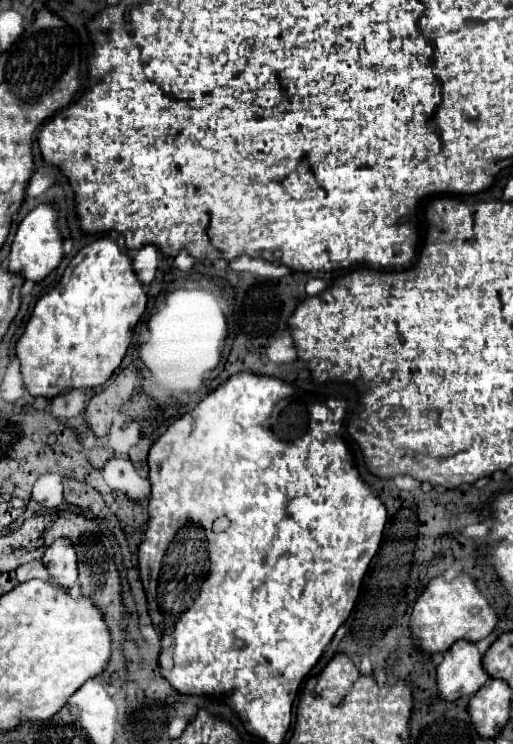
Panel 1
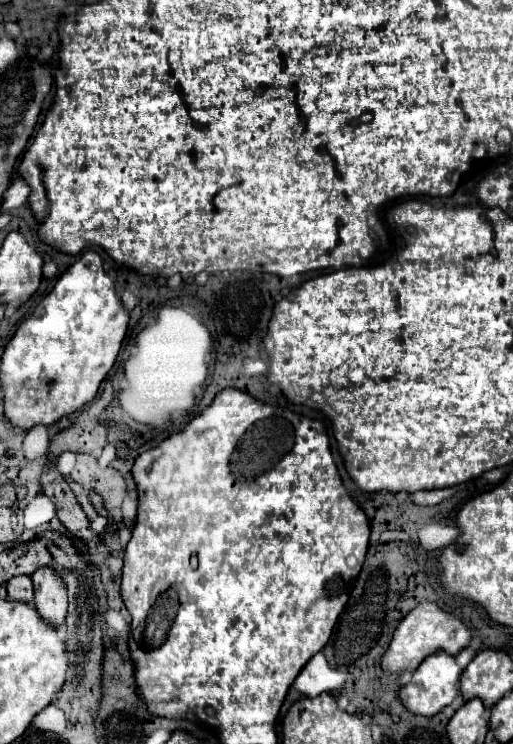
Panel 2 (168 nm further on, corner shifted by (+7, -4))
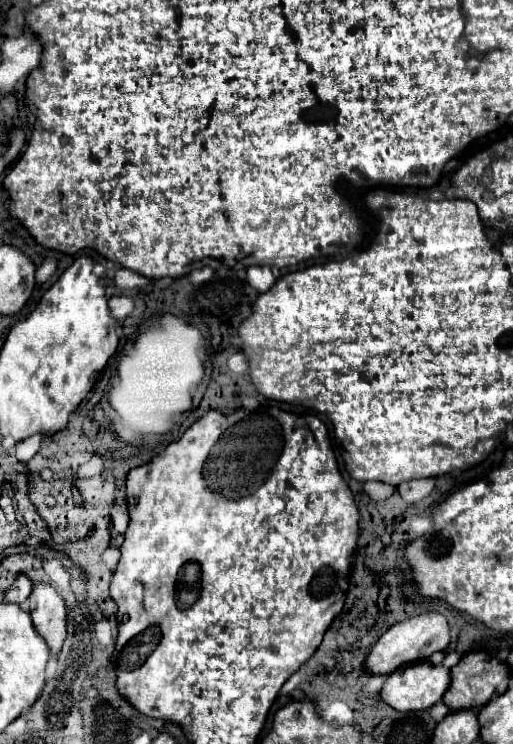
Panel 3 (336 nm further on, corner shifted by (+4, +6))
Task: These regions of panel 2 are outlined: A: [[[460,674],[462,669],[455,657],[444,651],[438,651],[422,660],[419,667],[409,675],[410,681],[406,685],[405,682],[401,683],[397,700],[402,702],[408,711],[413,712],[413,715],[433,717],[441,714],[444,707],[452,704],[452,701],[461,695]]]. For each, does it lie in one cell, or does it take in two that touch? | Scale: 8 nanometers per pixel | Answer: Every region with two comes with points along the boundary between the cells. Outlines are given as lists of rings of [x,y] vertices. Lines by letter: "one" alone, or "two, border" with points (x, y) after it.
A: one

